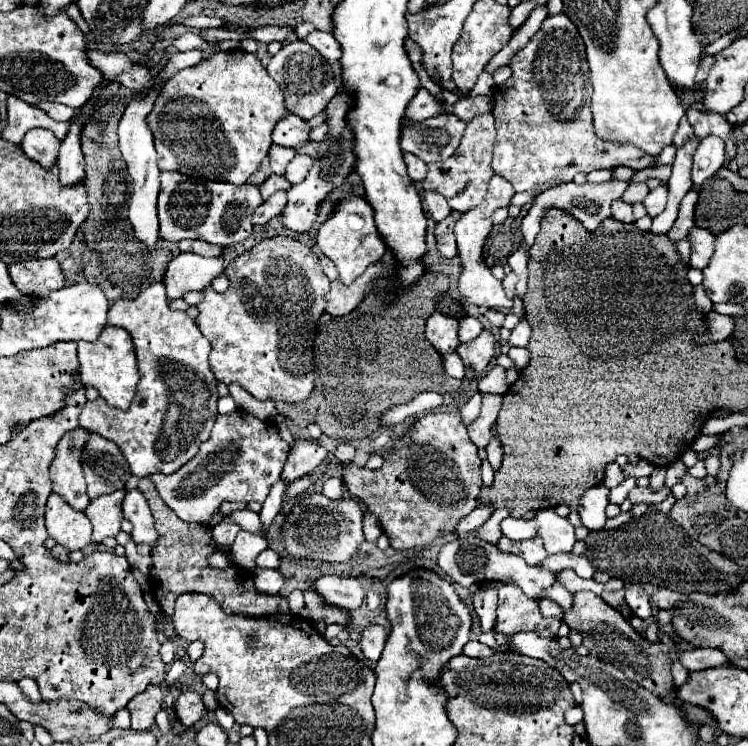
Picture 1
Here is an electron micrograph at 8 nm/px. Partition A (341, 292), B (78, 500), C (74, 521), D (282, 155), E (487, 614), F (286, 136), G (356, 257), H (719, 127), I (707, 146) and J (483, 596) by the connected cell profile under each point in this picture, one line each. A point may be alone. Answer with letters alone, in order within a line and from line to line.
A
B
C
D
E J
F
G
H
I

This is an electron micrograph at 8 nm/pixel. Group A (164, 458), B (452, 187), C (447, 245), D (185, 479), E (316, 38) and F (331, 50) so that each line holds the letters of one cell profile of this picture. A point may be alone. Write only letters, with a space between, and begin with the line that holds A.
A
B
C
D
E F

